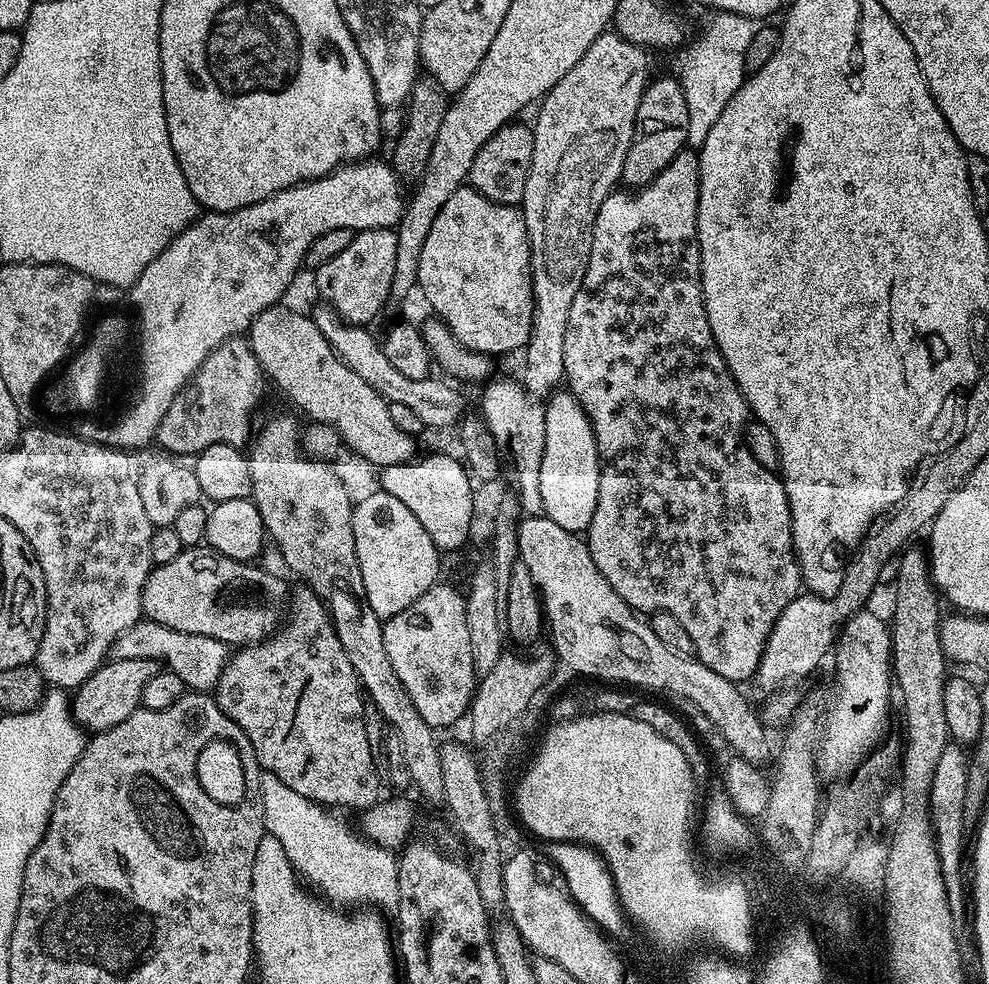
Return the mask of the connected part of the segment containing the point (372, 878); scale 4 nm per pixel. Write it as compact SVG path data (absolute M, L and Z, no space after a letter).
M265 771L261 773L260 789L263 796L265 833L281 843L292 868L301 879L304 879L313 889L318 888L316 890L336 906L356 904L352 906L369 906L382 910L385 910L384 908L390 910L396 906L400 891L399 861L389 849L378 846L367 837L360 835L354 828L352 830L340 819L328 813L331 811L323 805L302 797L302 794L286 786L274 774Z

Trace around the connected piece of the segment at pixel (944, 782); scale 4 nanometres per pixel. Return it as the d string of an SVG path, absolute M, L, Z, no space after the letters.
M949 742L946 750L942 750L942 758L938 758L938 770L934 772L934 782L928 799L928 810L932 814L932 829L936 835L938 858L942 862L942 872L948 891L948 901L952 917L957 922L963 921L964 904L966 908L966 876L960 873L960 867L966 864L966 848L964 852L964 803L968 793L968 769L970 756L959 743Z

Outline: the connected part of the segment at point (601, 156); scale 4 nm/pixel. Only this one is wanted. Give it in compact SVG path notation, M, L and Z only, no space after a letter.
M615 30L603 32L582 54L578 66L562 78L539 101L540 113L532 128L534 154L530 162L530 174L526 178L526 190L522 211L528 241L532 251L532 329L524 356L525 392L533 401L540 402L561 387L564 380L562 354L566 351L566 326L570 322L570 306L574 306L574 294L586 278L586 266L590 262L590 250L594 238L594 222L602 202L621 183L622 166L632 145L632 138L638 129L636 115L644 97L644 90L650 83L648 56L641 45L630 42Z

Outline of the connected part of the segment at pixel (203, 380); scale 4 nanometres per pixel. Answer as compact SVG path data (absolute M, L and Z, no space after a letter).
M233 338L222 342L207 356L202 366L198 366L198 370L192 375L188 385L177 394L174 402L170 402L170 410L166 410L166 418L162 418L160 428L156 431L158 444L168 454L199 454L206 450L206 446L215 444L232 444L235 448L243 449L254 432L252 415L264 396L264 384L266 385L265 374L260 368L258 358L254 358L247 339Z

